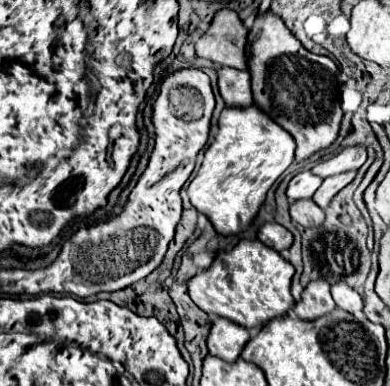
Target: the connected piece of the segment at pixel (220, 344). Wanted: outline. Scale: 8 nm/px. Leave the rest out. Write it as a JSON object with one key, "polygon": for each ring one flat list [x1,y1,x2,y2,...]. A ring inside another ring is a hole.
{"polygon":[[217,318,211,326,209,340,207,340,209,354,225,362,235,362,241,356,247,340,251,340,251,336,243,326,229,322,225,318]]}

